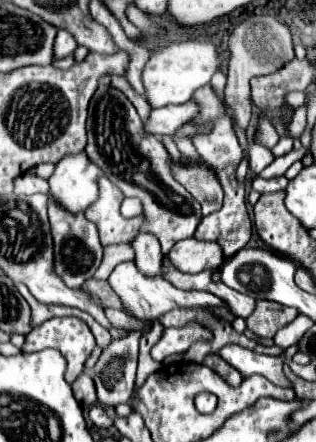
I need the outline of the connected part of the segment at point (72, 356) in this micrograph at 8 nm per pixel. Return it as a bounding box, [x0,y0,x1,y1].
[22,316,92,384]

